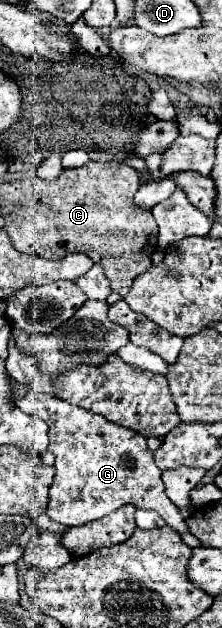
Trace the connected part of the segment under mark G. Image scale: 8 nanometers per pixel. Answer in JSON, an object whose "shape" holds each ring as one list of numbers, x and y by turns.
{"shape":[[31,390,23,400,19,400,17,406,27,414,39,416,49,426,49,450,55,454,55,478,49,488,47,516,53,522,59,522,63,526,81,526,85,522,97,520,97,518,117,510,119,506,125,506,131,502,137,508,159,512,163,516,163,520,167,522,167,526,171,526,173,530,177,530,181,534,189,532,179,508,165,496,161,470,155,466,153,454,149,452,145,438,139,432,127,430,113,422,107,422,107,418,103,418,91,410,69,404,57,396,43,396,35,390]]}

